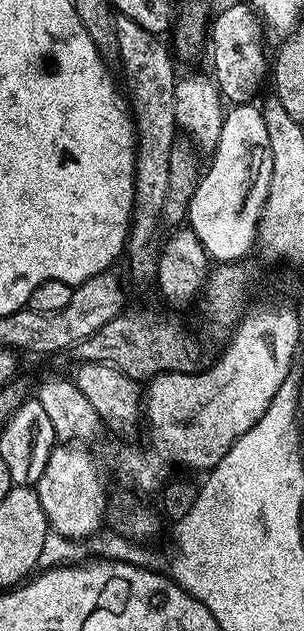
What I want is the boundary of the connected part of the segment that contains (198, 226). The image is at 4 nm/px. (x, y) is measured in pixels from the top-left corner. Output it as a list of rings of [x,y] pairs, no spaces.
[[[234,105],[226,112],[226,119],[222,122],[222,132],[220,133],[220,141],[218,147],[212,152],[212,158],[214,159],[208,166],[201,172],[201,176],[198,180],[198,187],[195,190],[195,195],[191,199],[190,210],[188,216],[189,230],[194,231],[196,237],[204,245],[206,254],[210,256],[211,260],[218,263],[233,263],[235,261],[242,261],[247,258],[246,254],[250,251],[250,246],[255,246],[258,238],[258,222],[262,216],[262,210],[264,209],[264,201],[268,197],[268,185],[272,181],[272,145],[268,141],[268,128],[264,126],[264,117],[261,110],[254,105]]]

